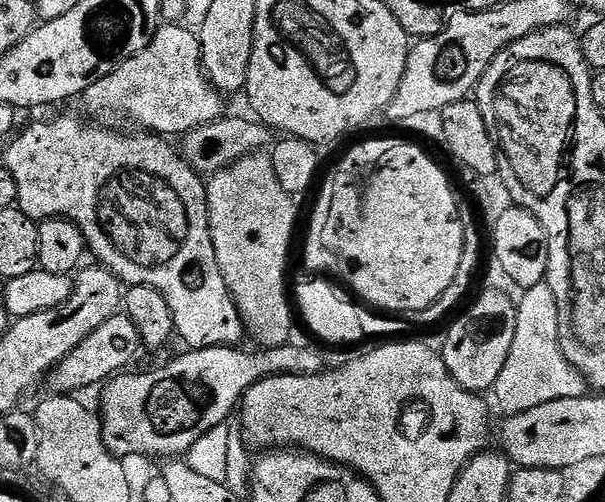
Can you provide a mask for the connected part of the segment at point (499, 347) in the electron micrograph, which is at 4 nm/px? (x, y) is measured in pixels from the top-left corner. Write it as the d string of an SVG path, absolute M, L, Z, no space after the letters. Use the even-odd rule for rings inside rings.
M483 290L470 310L450 327L440 351L448 371L468 391L485 393L493 390L513 347L517 333L517 304L504 292Z

